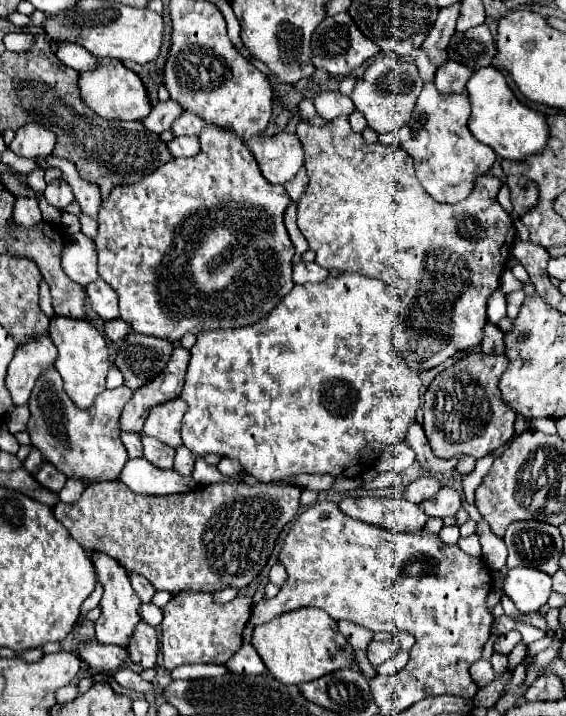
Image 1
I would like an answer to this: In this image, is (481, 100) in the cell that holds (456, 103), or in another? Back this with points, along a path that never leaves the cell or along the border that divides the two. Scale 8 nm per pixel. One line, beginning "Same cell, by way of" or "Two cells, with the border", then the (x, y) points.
Two cells, with the border (466, 92), (472, 103), (468, 128), (480, 142), (491, 146), (497, 157)

